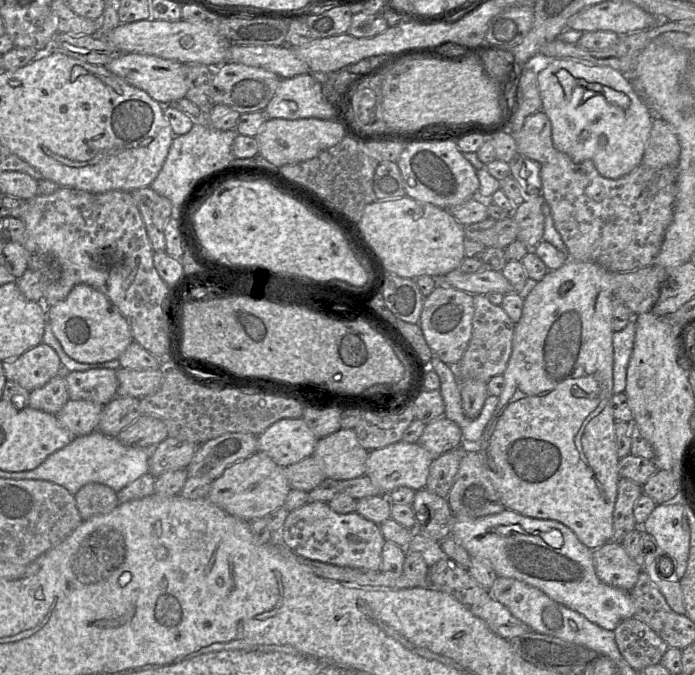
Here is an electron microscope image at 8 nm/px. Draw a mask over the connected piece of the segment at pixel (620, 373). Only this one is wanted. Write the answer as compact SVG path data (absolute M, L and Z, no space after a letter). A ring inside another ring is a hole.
M633 318L627 326L613 334L614 368L613 393L621 394L626 390L627 367L633 351L636 322Z

